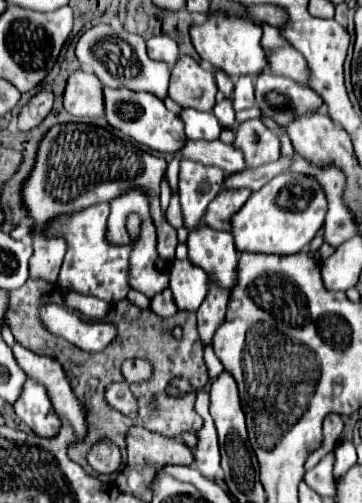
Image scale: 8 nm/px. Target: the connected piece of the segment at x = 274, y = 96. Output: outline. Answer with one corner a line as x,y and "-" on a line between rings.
269,73
257,77
255,101
259,109
281,127
289,127
295,117
317,113
323,107
321,97
313,89
289,77

